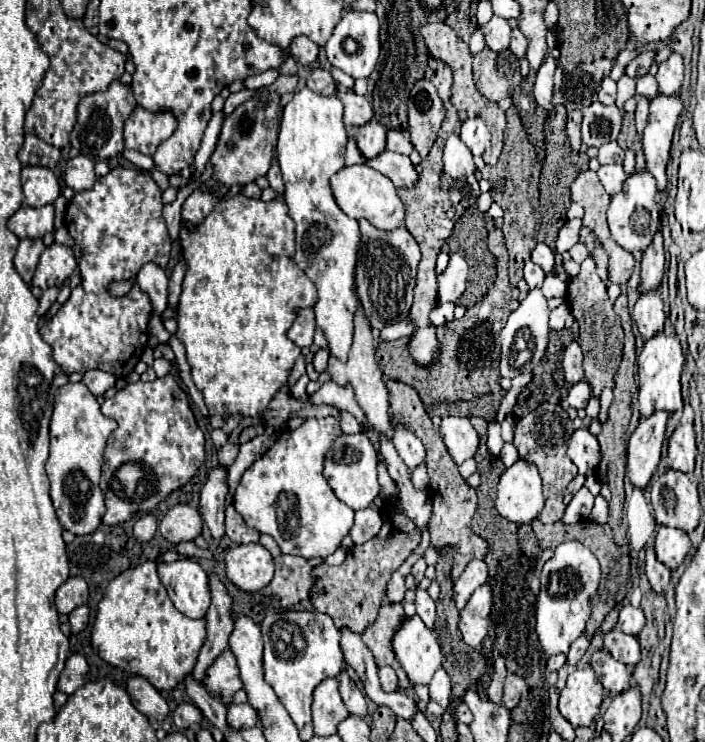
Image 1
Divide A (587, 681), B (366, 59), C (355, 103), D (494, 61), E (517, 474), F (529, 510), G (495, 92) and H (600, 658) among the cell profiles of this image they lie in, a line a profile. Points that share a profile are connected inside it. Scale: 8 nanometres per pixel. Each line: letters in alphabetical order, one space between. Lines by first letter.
A
B
C
D G
E F
H

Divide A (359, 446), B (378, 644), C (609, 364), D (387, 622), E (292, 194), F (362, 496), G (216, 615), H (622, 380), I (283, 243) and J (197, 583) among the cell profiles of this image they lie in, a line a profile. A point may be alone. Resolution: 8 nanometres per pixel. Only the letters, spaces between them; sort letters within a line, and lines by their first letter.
A F
B D
C
E
G
H
I
J

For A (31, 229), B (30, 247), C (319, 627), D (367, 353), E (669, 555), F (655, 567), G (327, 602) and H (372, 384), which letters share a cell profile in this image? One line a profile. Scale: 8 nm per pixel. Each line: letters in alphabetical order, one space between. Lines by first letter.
A
B
C
D H
E
F
G

